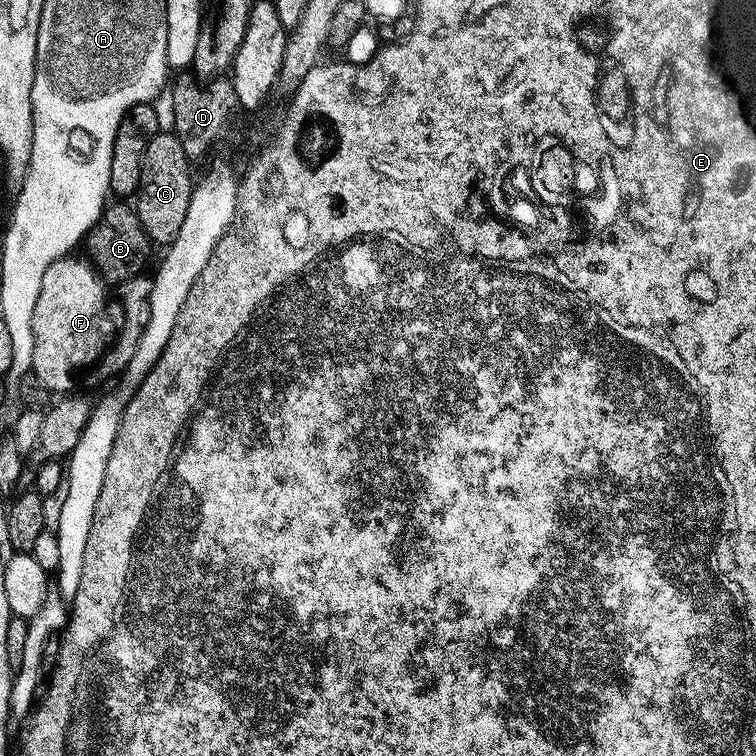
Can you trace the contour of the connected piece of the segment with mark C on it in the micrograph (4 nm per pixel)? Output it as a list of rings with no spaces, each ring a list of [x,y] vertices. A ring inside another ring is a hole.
[[[159,134],[150,140],[142,162],[140,190],[134,197],[134,207],[153,245],[170,246],[178,234],[182,234],[182,222],[186,222],[186,214],[190,214],[194,191],[192,170],[194,164],[188,160],[182,142],[175,134]]]

